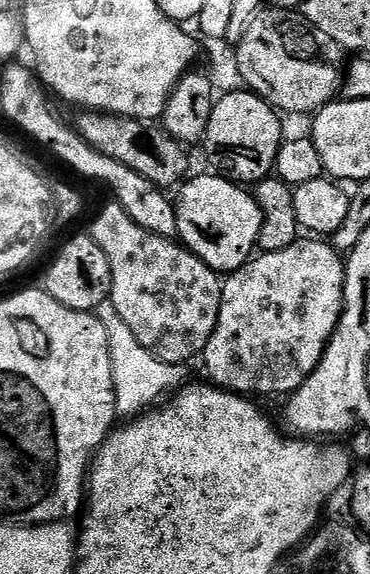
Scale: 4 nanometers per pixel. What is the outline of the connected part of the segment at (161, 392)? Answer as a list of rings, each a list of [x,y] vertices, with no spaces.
[[[110,300],[100,307],[98,317],[106,328],[106,336],[110,344],[116,408],[125,419],[131,420],[153,409],[185,385],[185,367],[166,364],[154,357],[149,350],[142,348],[142,344],[138,344],[134,332],[130,332],[130,328],[126,328],[126,320],[122,320],[122,316],[118,316],[118,312]]]

